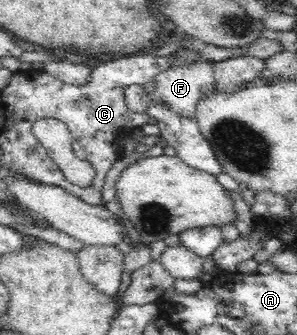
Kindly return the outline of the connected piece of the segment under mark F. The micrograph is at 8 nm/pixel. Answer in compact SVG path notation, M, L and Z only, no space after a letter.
M194 61L187 65L172 65L154 78L155 89L151 95L154 103L163 102L177 116L196 116L196 105L215 88L215 76L211 61Z

